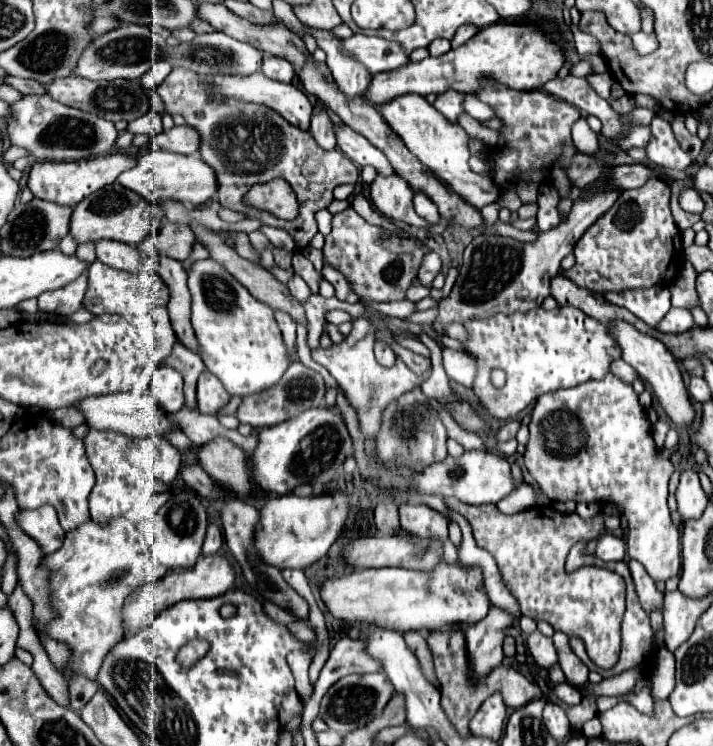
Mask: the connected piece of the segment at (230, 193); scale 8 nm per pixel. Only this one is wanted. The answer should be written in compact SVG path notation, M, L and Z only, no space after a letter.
M174 68L168 78L162 82L162 102L166 114L182 114L186 124L196 126L202 132L202 148L200 156L212 164L218 172L218 198L224 208L248 212L252 206L244 204L246 192L260 182L268 182L272 178L284 178L298 196L298 216L294 220L282 220L276 216L272 226L286 230L298 244L298 248L306 248L308 240L318 232L316 212L328 208L334 200L332 190L340 184L356 184L358 182L358 166L352 164L348 156L340 150L322 152L310 134L292 126L270 108L262 108L258 104L238 104L236 100L212 100L208 98L206 86L194 80L194 72L186 72L182 68Z

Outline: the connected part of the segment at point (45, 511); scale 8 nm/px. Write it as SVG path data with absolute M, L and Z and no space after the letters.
M40 506L36 510L20 510L16 514L16 524L38 544L44 554L56 552L62 546L62 536L66 532L58 524L58 516L50 506Z

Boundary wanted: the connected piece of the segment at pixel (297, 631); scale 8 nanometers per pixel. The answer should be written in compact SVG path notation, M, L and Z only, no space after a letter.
M290 622L290 624L286 624L286 628L288 628L288 632L296 638L296 640L314 640L314 630L312 628L308 628L308 624L306 622Z

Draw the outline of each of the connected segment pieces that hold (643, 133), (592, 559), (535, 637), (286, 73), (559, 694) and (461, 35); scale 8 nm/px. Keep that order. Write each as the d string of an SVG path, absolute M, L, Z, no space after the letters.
M630 126L630 128L628 128L628 136L626 136L624 140L620 140L618 146L620 146L622 150L626 150L626 148L630 148L630 146L644 148L648 136L650 136L648 126Z
M582 540L582 542L578 542L578 544L570 550L570 554L568 554L568 558L566 558L566 572L574 572L574 570L580 568L580 566L596 564L596 562L598 562L596 556L586 554L586 544L588 544L588 542Z
M532 632L528 634L526 638L526 644L528 644L528 650L532 654L532 658L536 660L536 664L544 670L550 670L552 666L558 664L558 652L556 652L556 646L552 642L552 638L544 636L542 632Z
M264 56L262 60L262 72L274 80L280 82L290 82L294 76L294 66L284 60L284 58L274 58L274 56Z
M558 684L558 686L554 688L554 694L556 694L556 698L558 698L560 702L564 702L564 704L568 704L568 706L576 706L576 704L580 704L580 700L582 700L580 690L574 688L574 686L570 686L570 684Z
M462 26L462 28L458 28L458 32L456 32L454 38L452 38L452 48L462 46L462 44L468 42L476 32L478 32L478 28L470 28L470 26Z

